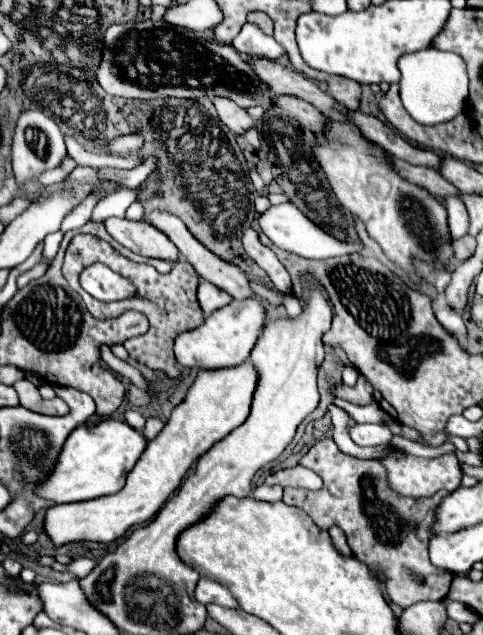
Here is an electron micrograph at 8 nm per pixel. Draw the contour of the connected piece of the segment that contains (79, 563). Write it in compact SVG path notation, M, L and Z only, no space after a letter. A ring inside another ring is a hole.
M80 557L75 559L70 564L61 564L55 562L53 565L51 565L51 569L58 572L69 572L75 577L82 579L86 577L94 569L95 566L96 563L94 560L86 557Z

